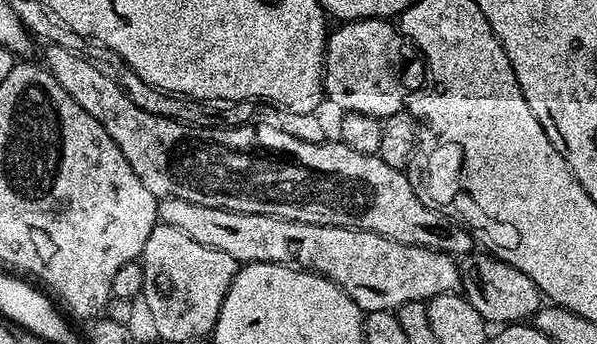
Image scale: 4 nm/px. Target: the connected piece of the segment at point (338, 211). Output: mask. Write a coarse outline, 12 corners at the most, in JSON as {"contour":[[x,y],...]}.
{"contour":[[95,62],[45,68],[154,197],[476,242],[403,170],[274,123],[140,111]]}

